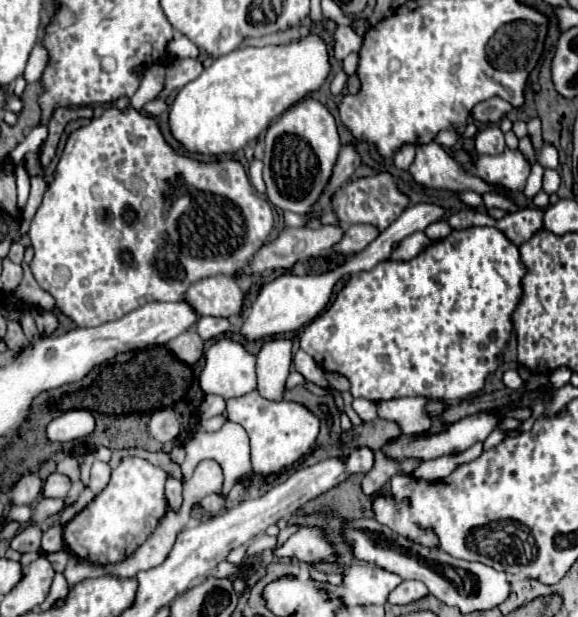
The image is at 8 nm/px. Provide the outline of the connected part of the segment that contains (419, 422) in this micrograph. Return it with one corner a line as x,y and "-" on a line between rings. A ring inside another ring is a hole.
399,397
379,401
377,411
381,419
399,423
403,433
423,433
431,427
431,420
424,411
427,401
427,397

